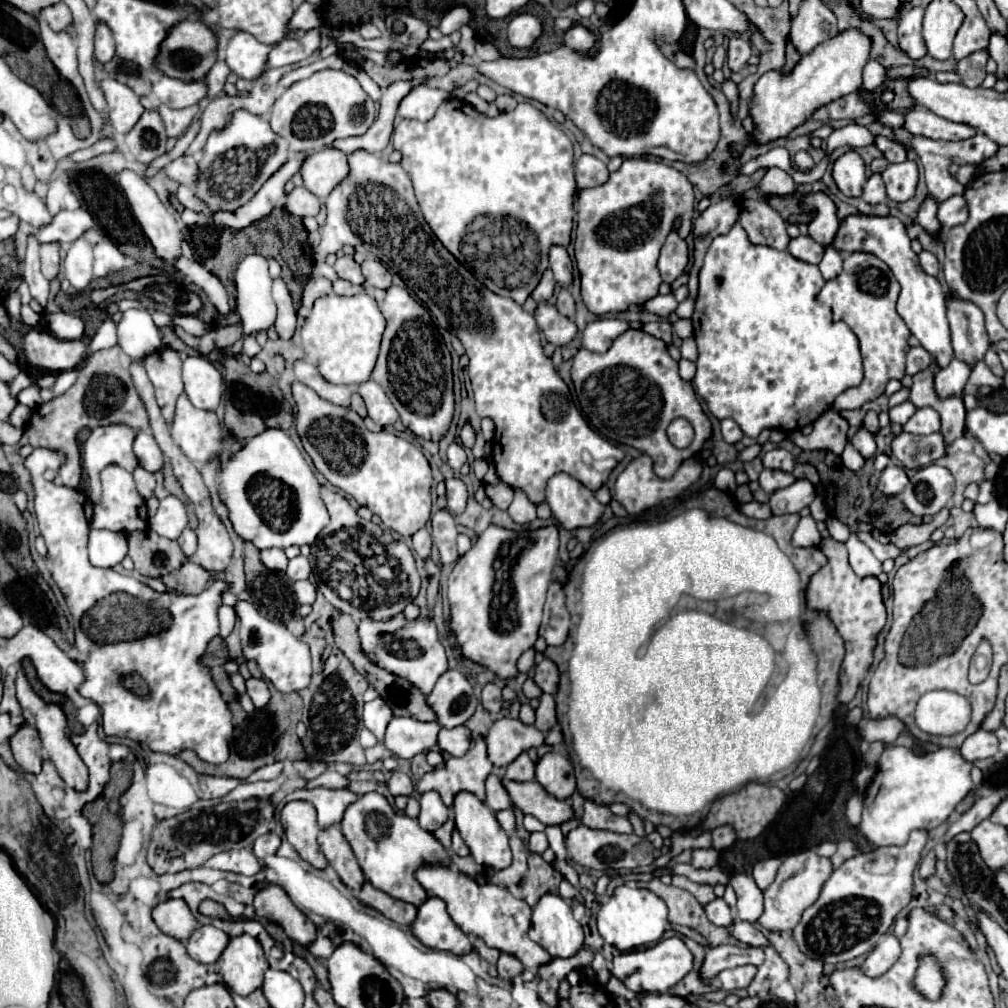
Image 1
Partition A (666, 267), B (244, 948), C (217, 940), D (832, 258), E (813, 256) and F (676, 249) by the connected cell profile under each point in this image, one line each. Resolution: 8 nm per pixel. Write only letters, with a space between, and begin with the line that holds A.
A F
B
C
D
E

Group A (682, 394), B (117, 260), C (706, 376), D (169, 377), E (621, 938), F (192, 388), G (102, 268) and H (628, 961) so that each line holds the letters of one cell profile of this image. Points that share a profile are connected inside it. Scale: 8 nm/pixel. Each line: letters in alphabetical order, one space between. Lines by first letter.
A
B G
C
D
E
F
H

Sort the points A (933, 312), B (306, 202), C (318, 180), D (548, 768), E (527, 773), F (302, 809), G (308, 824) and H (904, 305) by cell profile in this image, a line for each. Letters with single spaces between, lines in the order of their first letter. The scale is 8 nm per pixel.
A H
B
C
D
E
F G

